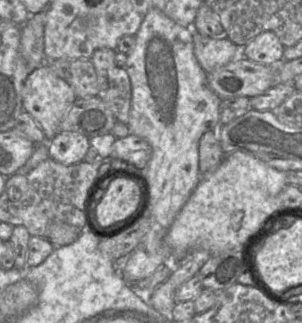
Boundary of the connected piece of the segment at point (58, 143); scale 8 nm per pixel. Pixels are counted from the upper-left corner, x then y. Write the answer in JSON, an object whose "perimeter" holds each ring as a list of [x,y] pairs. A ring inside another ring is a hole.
{"perimeter":[[[59,132],[47,142],[49,157],[63,165],[84,160],[90,147],[89,138],[77,132]]]}

